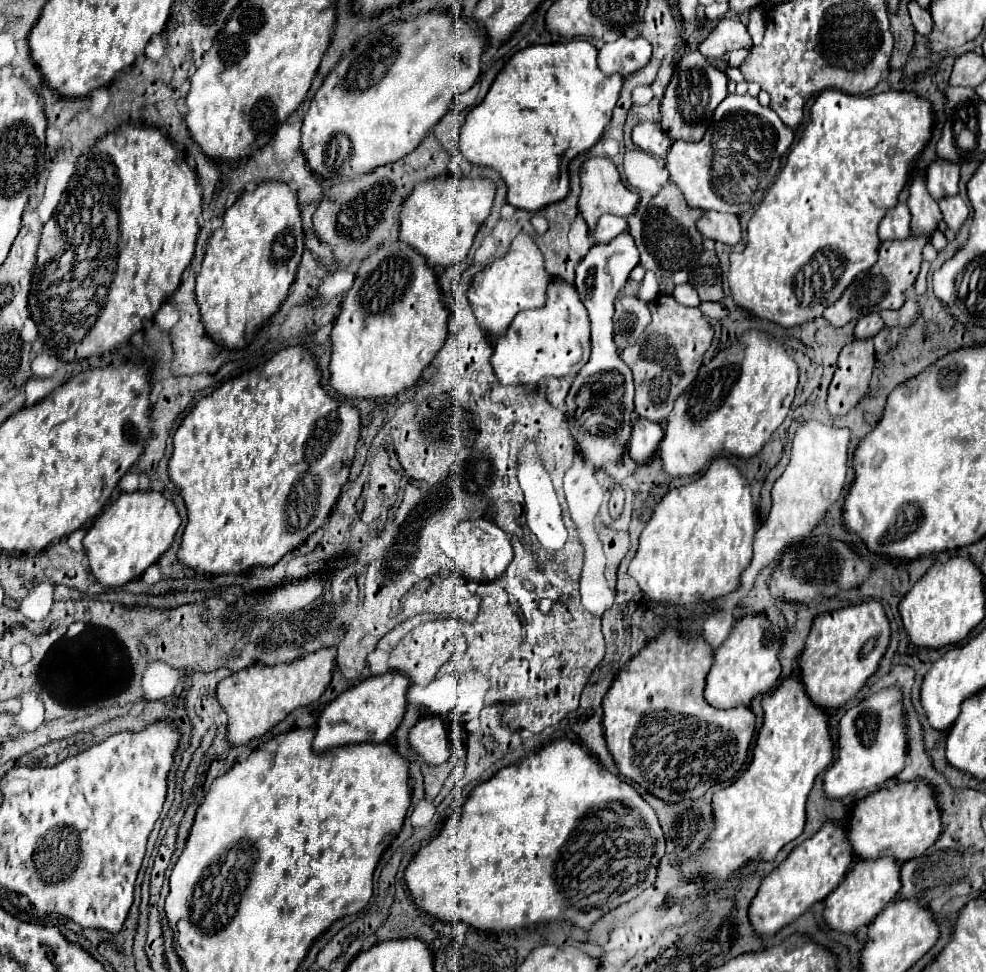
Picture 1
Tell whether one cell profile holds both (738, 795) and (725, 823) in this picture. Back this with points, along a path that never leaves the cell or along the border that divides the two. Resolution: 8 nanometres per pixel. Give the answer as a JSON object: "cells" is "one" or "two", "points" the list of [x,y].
{"cells":"one","points":[[728,812]]}

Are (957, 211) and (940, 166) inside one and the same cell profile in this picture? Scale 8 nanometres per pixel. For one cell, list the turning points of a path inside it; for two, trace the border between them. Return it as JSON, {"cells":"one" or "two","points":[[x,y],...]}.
{"cells":"two","points":[[938,202],[941,201],[941,199],[944,199],[945,197],[954,197],[959,194]]}

